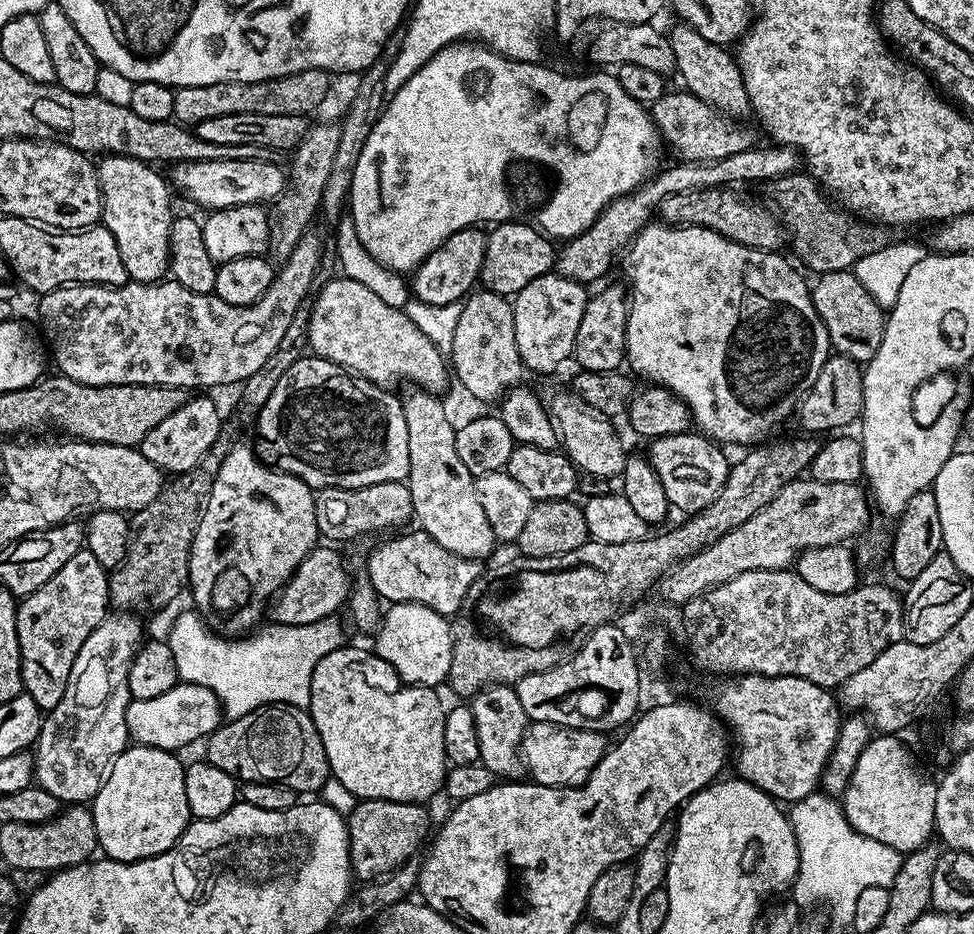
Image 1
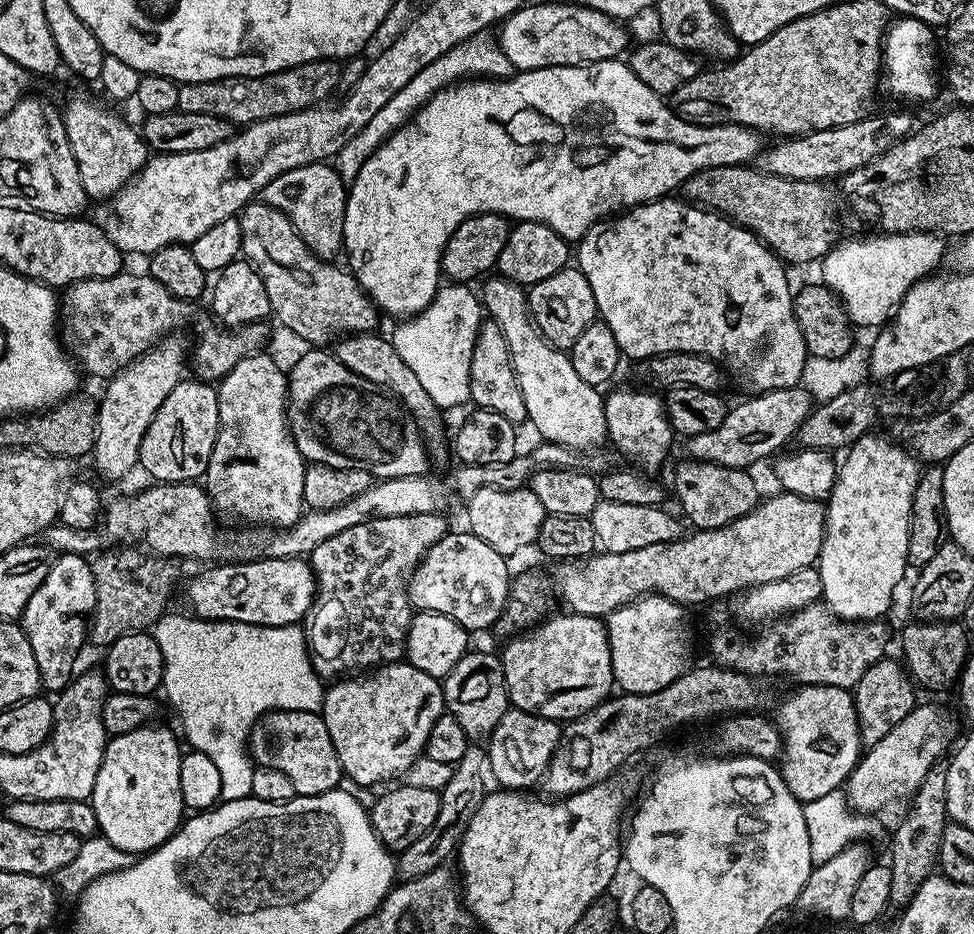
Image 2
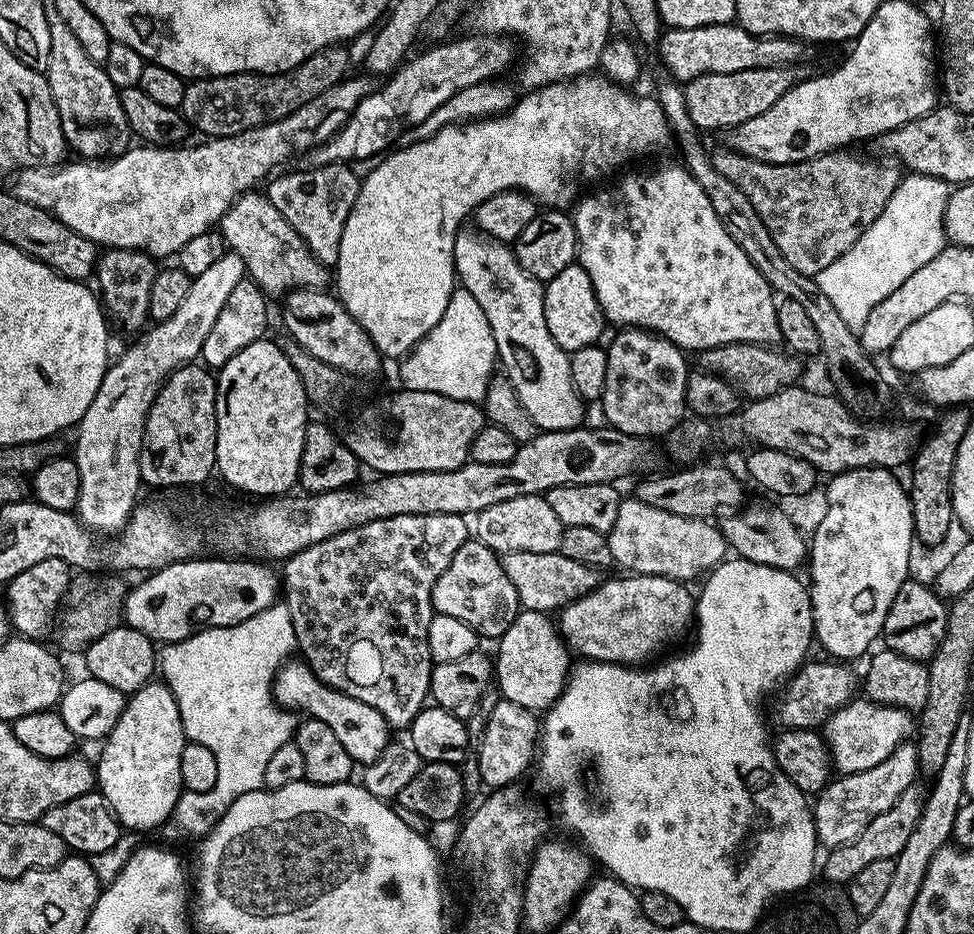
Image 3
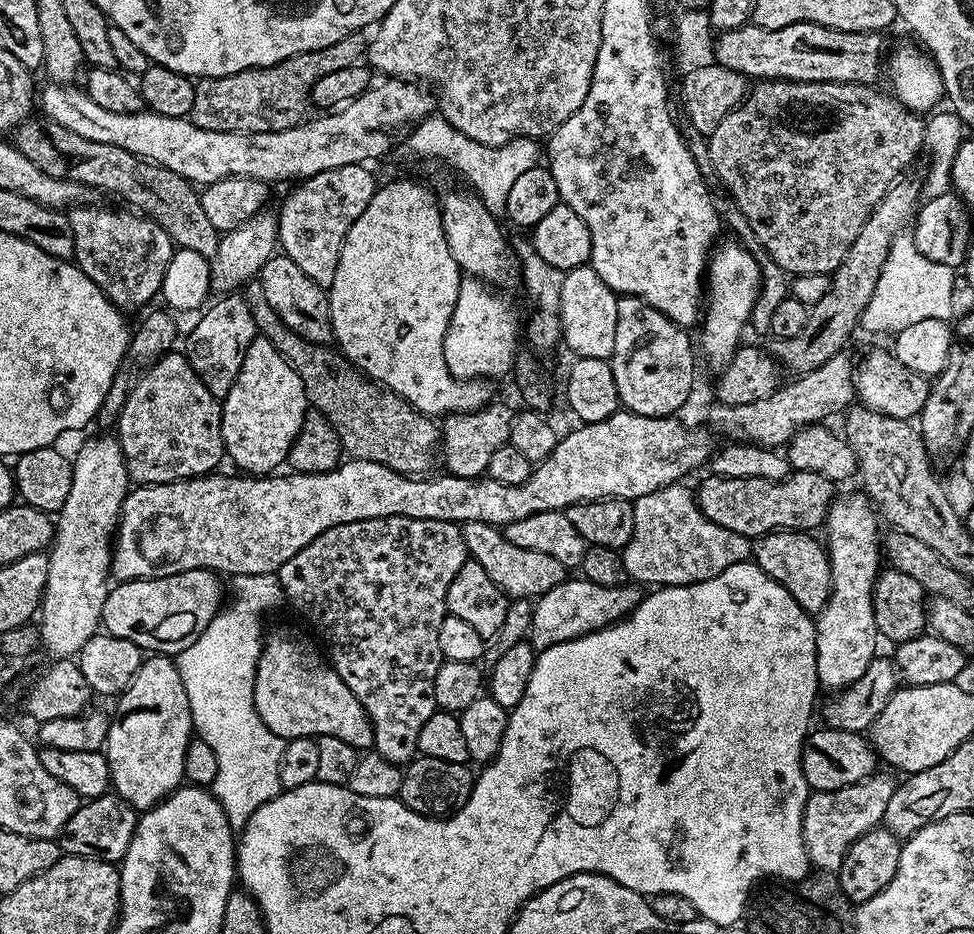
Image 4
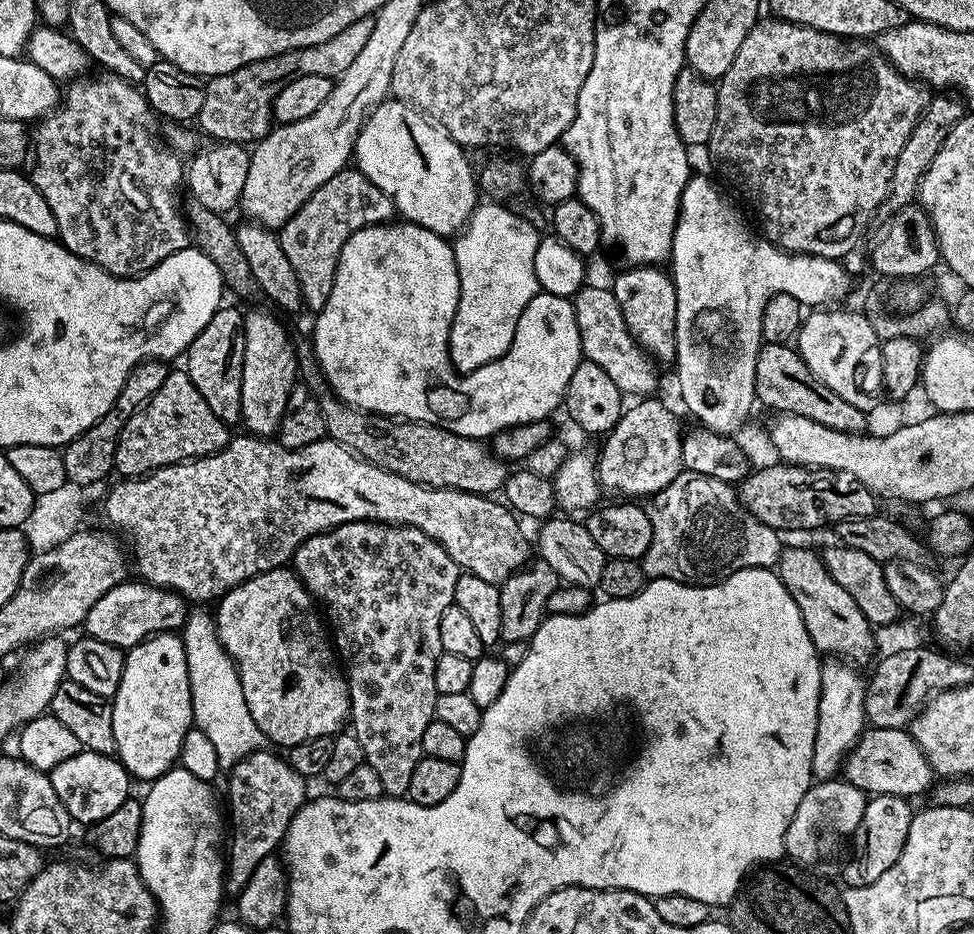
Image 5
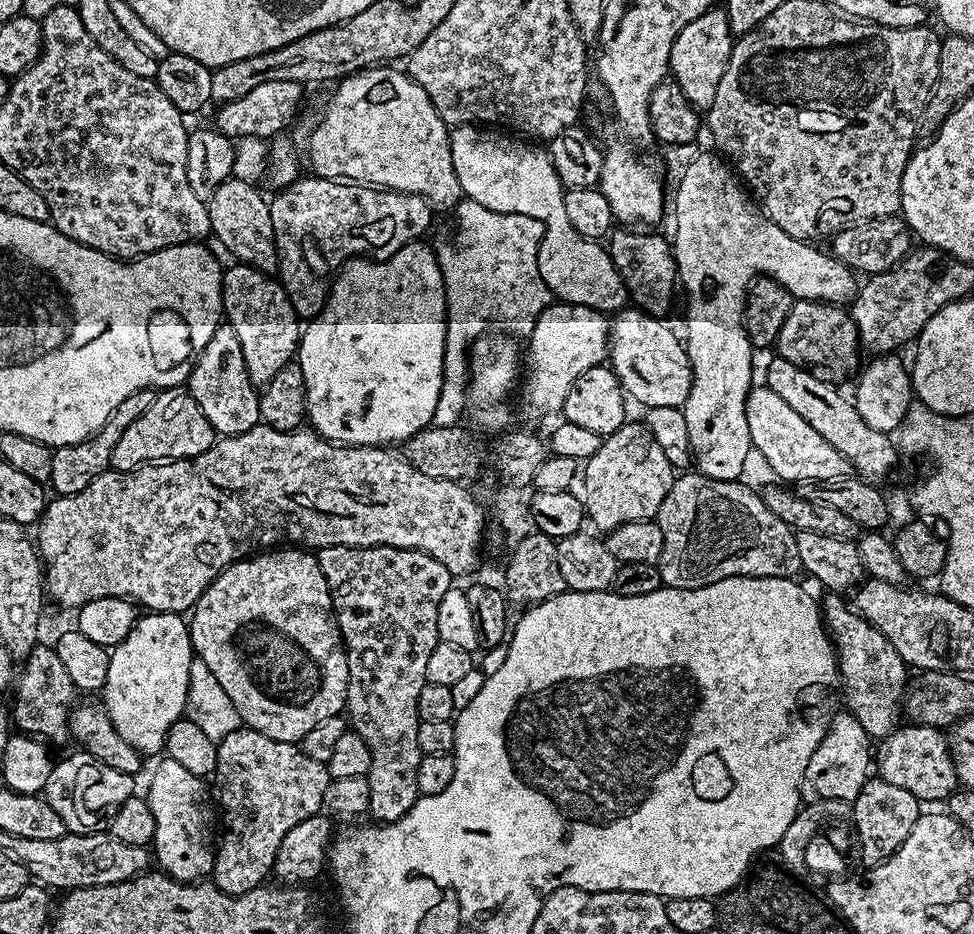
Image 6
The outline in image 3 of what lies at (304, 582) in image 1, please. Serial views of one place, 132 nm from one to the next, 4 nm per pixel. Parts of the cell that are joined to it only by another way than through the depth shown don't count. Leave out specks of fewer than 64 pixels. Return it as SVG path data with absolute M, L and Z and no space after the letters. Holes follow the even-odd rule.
M252 558L204 559L180 560L157 568L145 575L137 588L129 587L124 599L123 623L163 646L182 642L203 628L241 624L277 603L282 584L267 563Z

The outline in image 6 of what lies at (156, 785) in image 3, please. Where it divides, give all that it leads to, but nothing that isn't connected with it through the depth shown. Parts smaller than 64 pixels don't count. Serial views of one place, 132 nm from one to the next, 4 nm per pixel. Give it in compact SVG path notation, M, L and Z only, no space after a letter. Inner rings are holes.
M179 612L141 615L124 641L111 649L102 706L114 722L114 730L145 757L164 752L168 731L185 715L193 657L190 624Z

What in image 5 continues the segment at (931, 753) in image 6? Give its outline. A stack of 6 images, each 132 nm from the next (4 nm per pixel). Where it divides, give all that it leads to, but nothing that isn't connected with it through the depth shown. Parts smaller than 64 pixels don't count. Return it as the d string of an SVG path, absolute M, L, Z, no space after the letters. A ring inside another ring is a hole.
M869 727L860 735L860 741L844 757L843 779L872 796L920 796L933 787L934 773L930 762L909 731L903 728Z

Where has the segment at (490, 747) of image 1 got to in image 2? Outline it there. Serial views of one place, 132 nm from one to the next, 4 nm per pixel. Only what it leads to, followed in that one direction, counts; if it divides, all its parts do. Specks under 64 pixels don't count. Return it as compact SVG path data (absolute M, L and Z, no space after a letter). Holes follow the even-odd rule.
M475 650L465 652L458 666L454 666L454 670L450 670L450 674L443 677L442 683L447 715L458 718L458 726L462 726L464 733L475 741L480 742L491 736L498 722L502 722L502 718L508 713L510 701L506 690L506 674L502 670L502 662L495 651L493 653L475 652Z

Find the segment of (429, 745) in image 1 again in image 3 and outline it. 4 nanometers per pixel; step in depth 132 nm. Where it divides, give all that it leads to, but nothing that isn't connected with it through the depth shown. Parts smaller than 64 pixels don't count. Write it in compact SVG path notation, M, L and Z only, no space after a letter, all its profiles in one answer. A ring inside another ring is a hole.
M289 659L277 670L272 681L272 699L285 710L301 708L311 719L326 722L326 726L334 730L338 742L346 746L346 754L350 754L357 765L373 763L390 743L388 723L382 714L378 714L378 710L374 710L374 706L366 706L366 702L358 702L358 698L350 698L344 692L329 688L308 669L303 659Z

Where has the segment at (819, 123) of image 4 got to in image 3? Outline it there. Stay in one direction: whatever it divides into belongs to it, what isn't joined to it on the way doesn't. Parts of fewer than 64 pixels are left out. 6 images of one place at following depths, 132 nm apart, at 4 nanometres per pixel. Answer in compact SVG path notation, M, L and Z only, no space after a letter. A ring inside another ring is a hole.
M731 150L713 151L711 158L714 169L746 194L790 266L804 275L816 277L854 246L863 231L882 214L890 196L900 184L902 168L899 163L887 164L889 161L884 158L871 160L852 151L856 150L827 152L825 156L816 156L813 160L803 160L797 164L771 164Z

